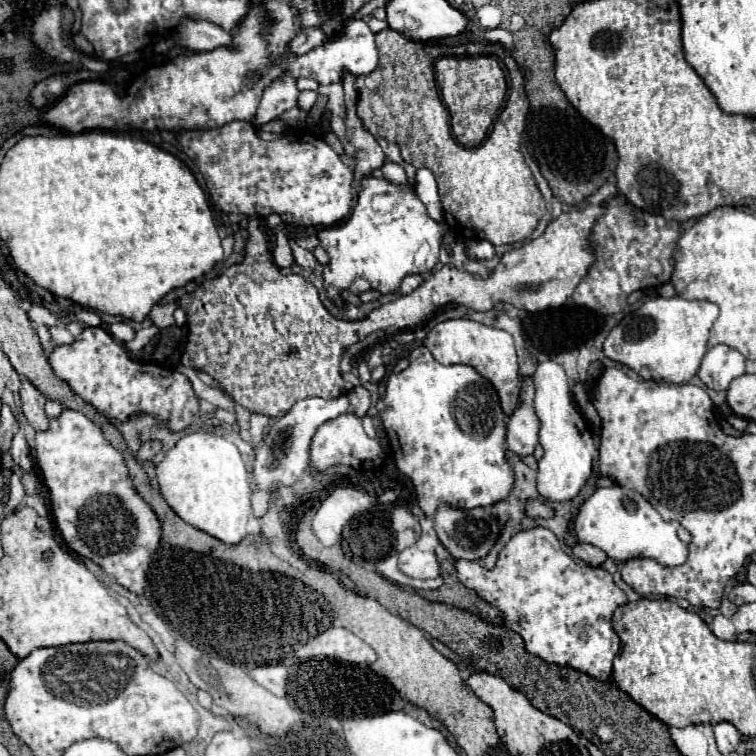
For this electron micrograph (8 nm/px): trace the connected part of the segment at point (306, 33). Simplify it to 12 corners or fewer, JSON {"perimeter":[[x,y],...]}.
{"perimeter":[[304,28],[292,42],[294,54],[310,52],[326,42],[322,28]]}

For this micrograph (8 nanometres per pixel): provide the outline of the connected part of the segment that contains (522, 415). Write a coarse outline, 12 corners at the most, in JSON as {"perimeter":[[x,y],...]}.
{"perimeter":[[524,378],[522,404],[508,418],[506,446],[520,458],[538,444],[534,382]]}

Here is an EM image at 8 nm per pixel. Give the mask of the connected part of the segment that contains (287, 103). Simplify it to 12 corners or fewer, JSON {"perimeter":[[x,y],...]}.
{"perimeter":[[282,76],[266,88],[252,118],[260,126],[294,108],[298,88]]}

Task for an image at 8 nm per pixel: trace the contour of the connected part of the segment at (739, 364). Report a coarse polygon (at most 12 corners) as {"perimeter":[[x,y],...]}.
{"perimeter":[[724,344],[708,350],[698,378],[728,390],[744,374],[746,358]]}

